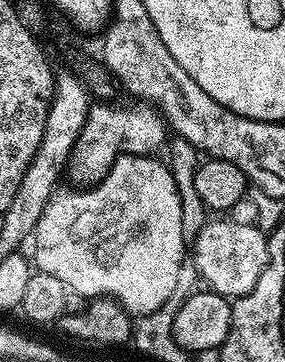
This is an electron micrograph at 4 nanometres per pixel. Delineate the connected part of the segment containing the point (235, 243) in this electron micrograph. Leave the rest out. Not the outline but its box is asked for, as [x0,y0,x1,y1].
[191,218,269,298]

